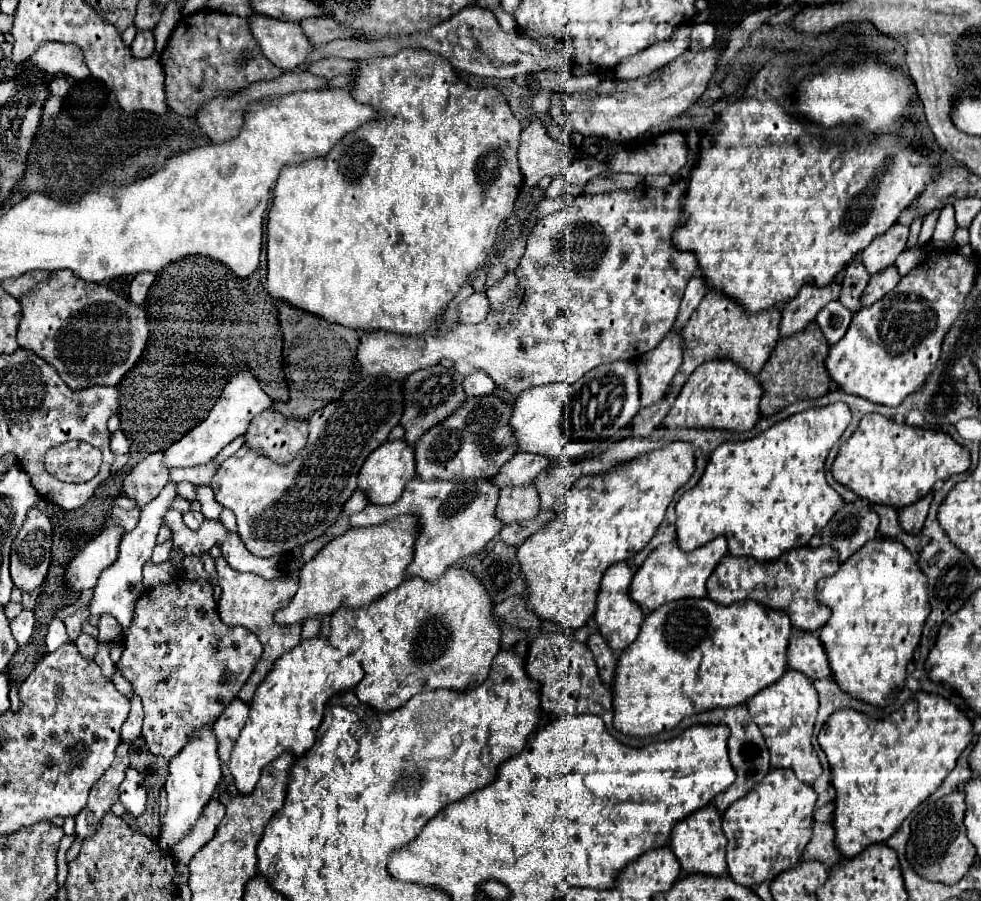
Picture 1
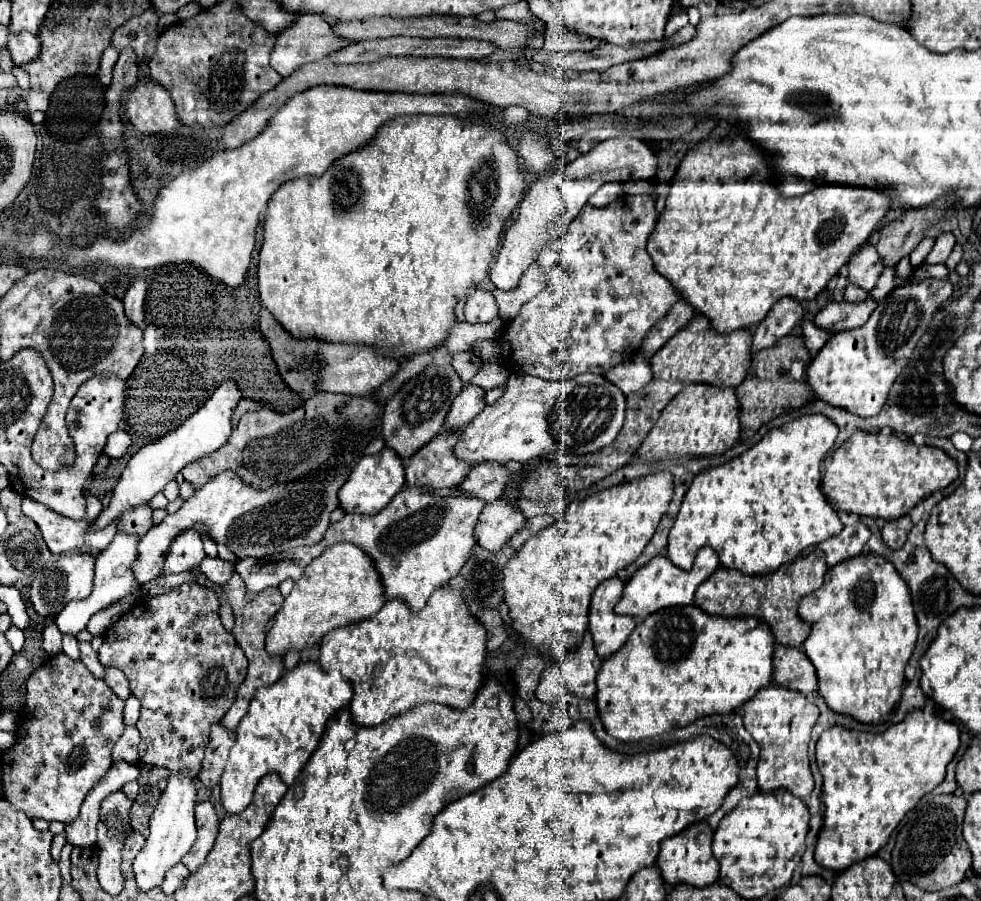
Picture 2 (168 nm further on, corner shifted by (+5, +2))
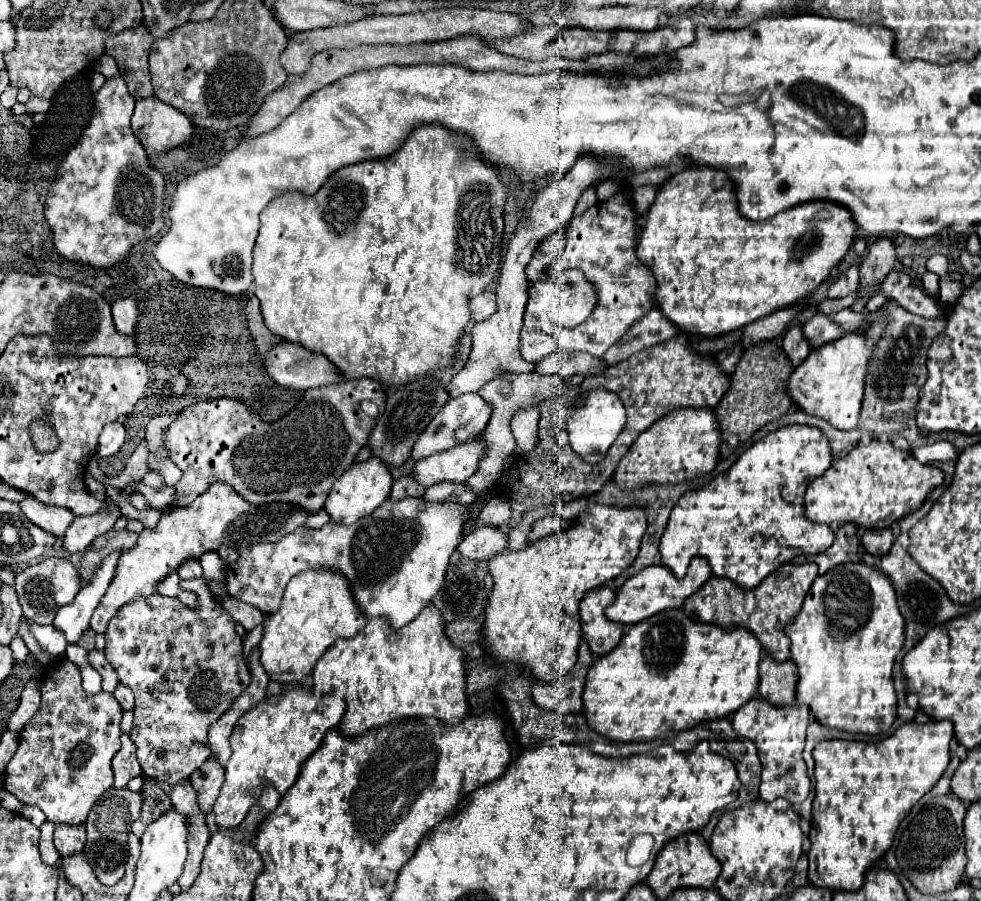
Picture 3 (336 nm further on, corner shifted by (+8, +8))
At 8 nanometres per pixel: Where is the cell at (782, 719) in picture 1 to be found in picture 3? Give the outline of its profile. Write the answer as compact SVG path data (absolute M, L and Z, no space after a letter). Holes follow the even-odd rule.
M752 698L732 716L732 728L740 738L748 738L758 748L762 762L762 784L760 800L772 802L776 798L788 800L794 808L800 806L810 794L810 778L802 760L806 728L810 722L808 706L782 706L776 708L760 698Z

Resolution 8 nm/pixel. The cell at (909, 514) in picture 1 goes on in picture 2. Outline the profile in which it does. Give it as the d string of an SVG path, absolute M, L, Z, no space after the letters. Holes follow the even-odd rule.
M909 514L899 518L899 520L885 522L885 526L883 526L883 540L885 540L885 544L889 548L893 548L893 550L901 548L905 544L905 540L907 540L907 534L911 532L911 526L913 526L913 520L911 520Z

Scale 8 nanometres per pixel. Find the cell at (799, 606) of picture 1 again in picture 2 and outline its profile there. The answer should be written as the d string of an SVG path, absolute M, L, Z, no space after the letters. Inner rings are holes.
M815 550L809 556L795 558L787 566L781 566L767 576L747 576L739 574L739 570L727 570L725 566L721 566L697 588L695 606L699 606L707 614L719 616L759 616L769 624L777 642L787 646L801 646L811 632L811 622L803 622L803 618L799 618L797 614L797 608L803 596L811 594L811 590L823 584L825 572L827 564L823 562L821 550Z

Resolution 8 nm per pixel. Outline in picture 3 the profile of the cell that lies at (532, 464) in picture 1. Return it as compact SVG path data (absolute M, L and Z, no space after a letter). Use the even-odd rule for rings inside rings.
M434 484L424 492L426 502L456 502L456 504L472 504L476 494L468 490L464 484Z

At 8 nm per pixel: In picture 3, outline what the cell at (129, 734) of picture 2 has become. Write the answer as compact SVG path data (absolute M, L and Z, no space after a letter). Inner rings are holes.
M122 734L122 748L114 756L112 768L114 768L114 778L116 778L114 786L116 788L126 788L126 784L128 784L130 778L142 774L140 764L136 760L136 746L130 740L130 736L126 736L126 734Z

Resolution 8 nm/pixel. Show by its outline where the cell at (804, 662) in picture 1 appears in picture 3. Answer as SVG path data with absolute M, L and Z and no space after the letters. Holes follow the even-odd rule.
M764 656L760 662L758 696L772 706L788 706L796 694L796 666L792 660L776 662L772 656Z

